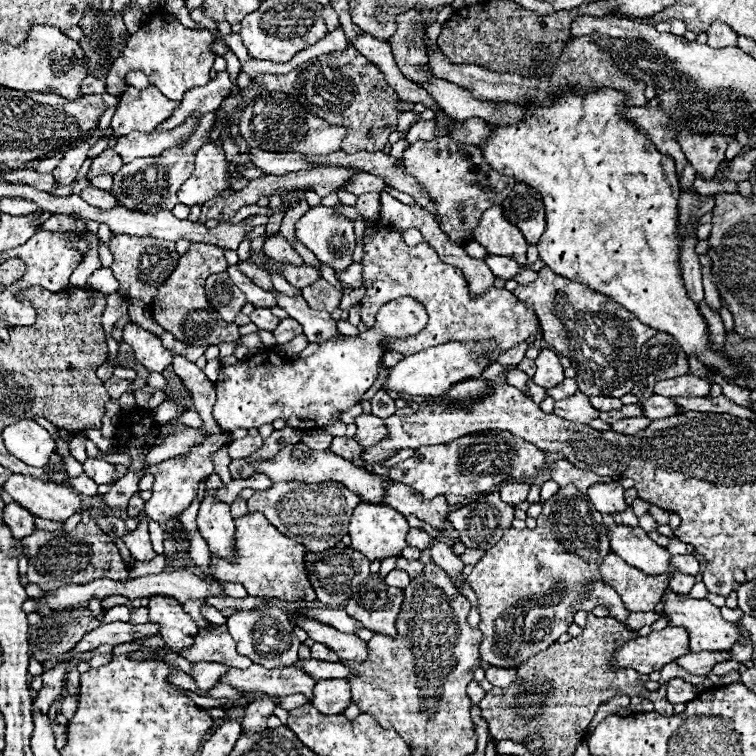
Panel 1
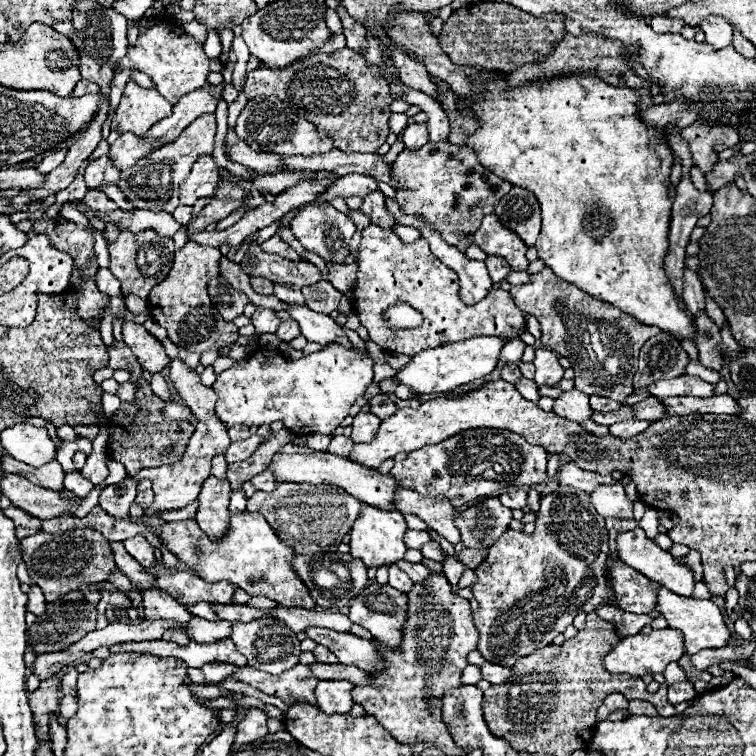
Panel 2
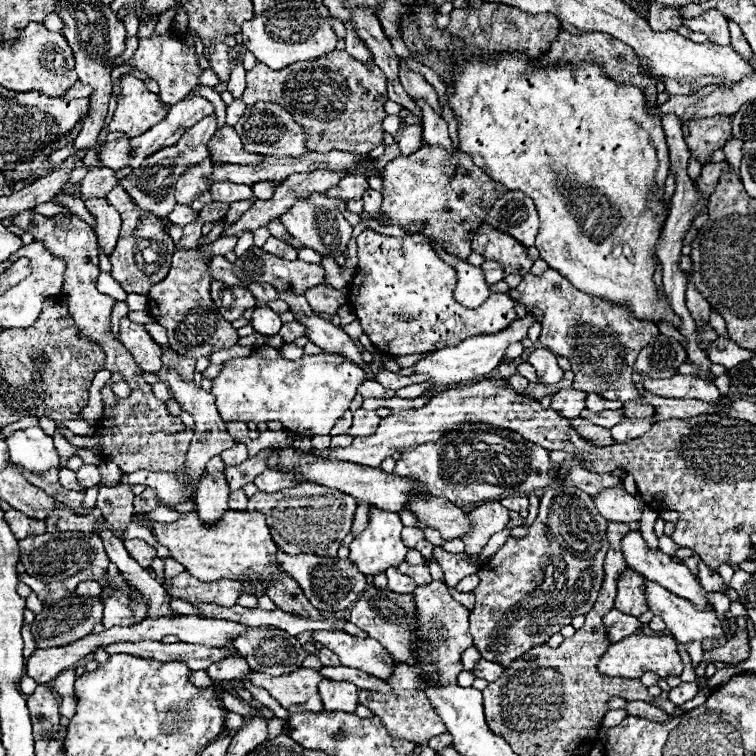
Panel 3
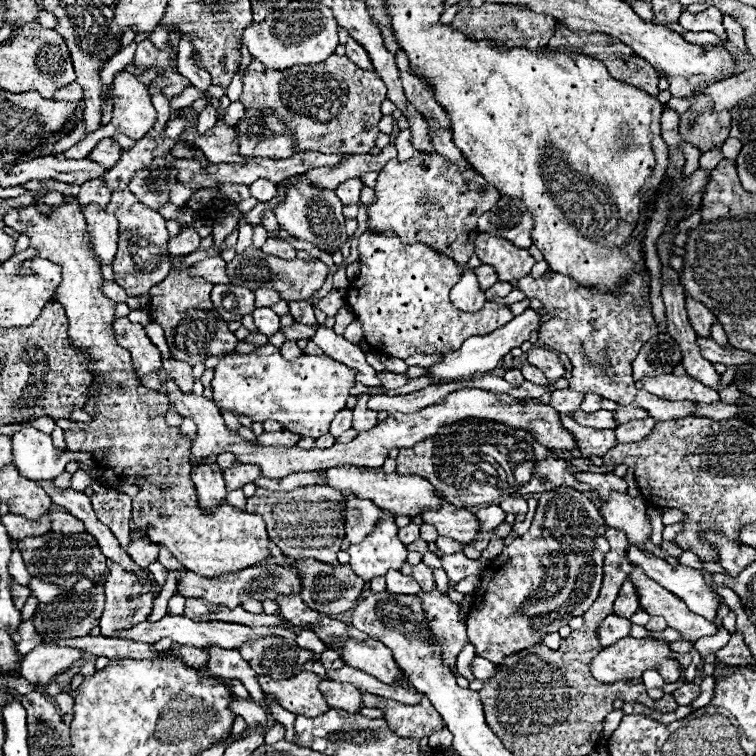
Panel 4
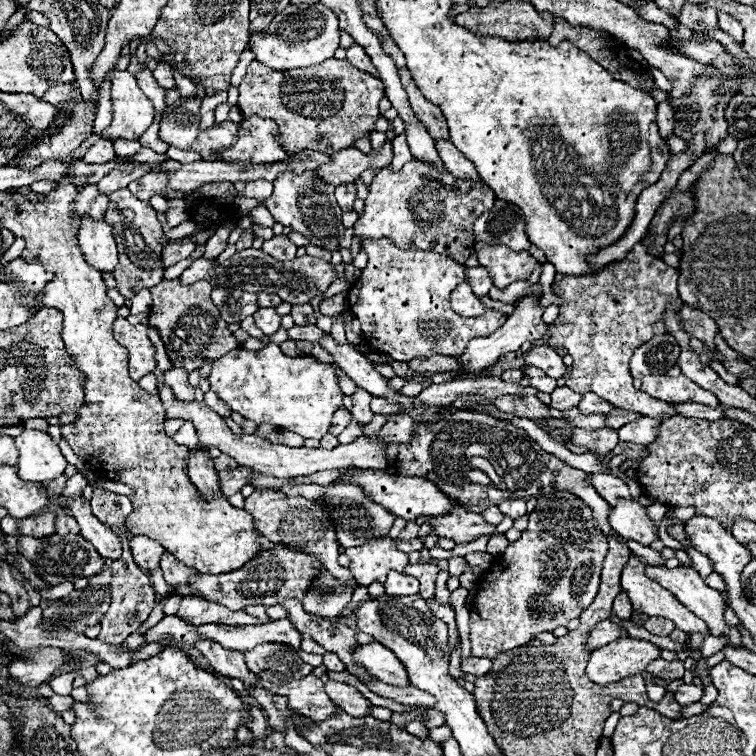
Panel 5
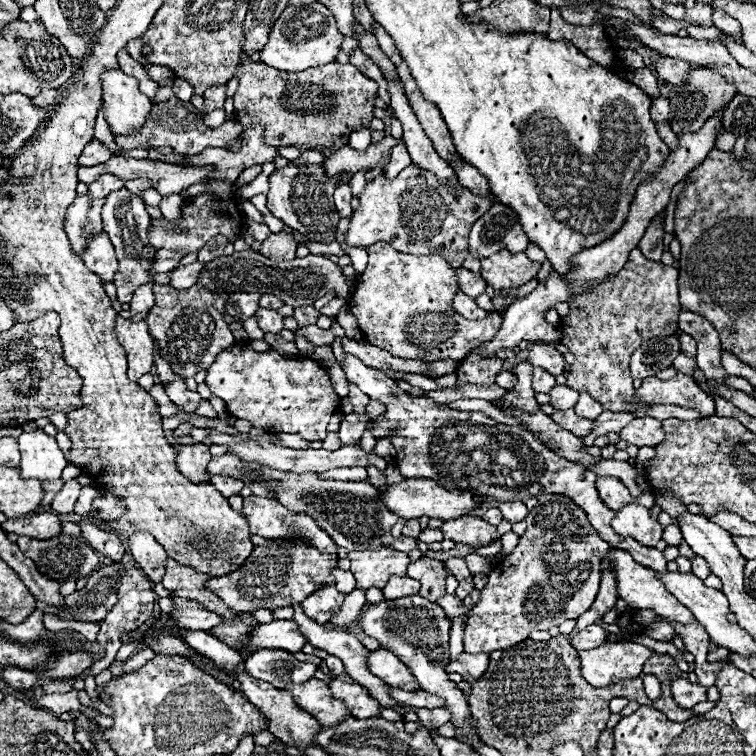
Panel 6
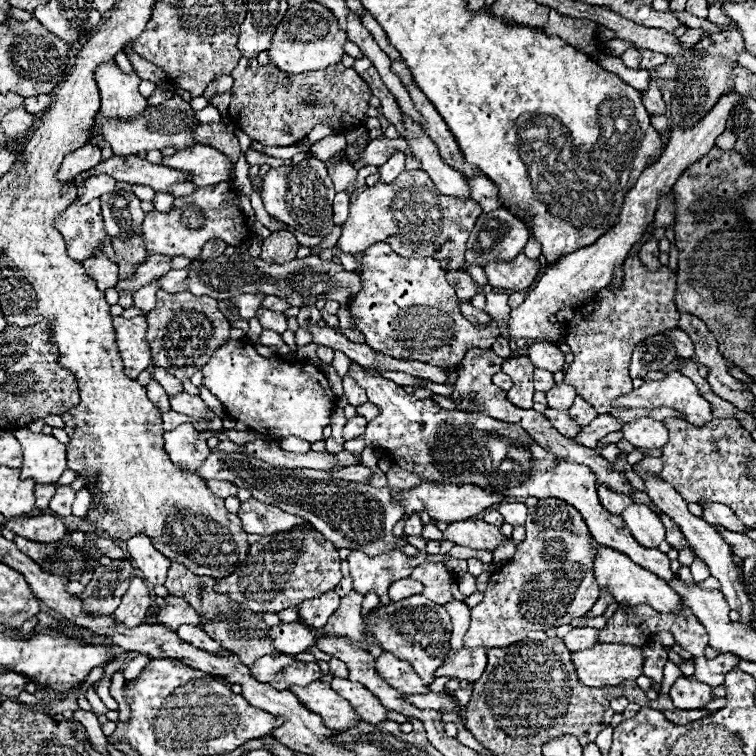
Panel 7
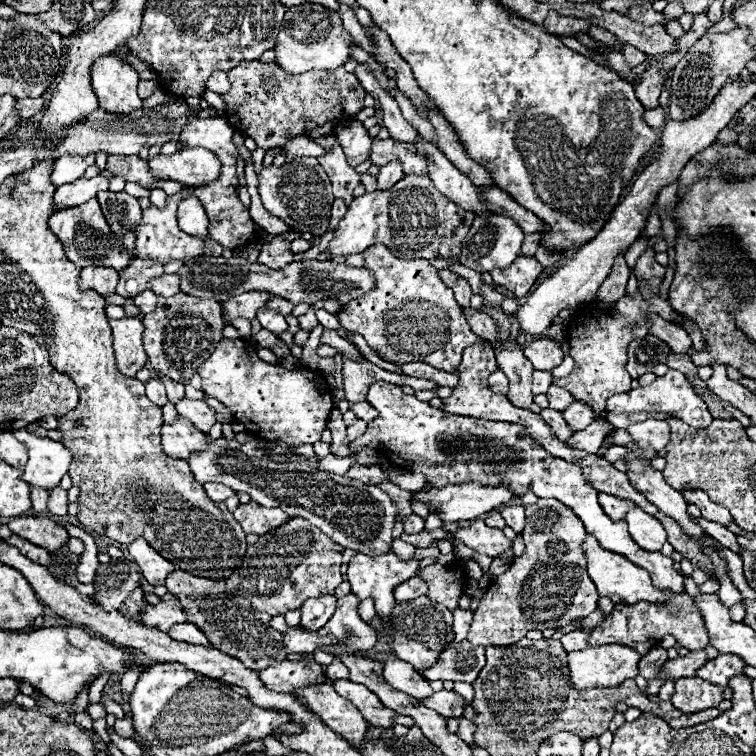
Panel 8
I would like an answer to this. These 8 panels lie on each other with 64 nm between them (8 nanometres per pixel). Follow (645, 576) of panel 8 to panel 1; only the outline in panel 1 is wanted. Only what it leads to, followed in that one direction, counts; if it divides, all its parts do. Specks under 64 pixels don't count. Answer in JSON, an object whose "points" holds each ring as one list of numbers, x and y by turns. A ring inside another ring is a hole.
{"points":[[666,592,666,606,664,612,670,616,670,624,684,626,690,634,690,652,726,652,742,638,738,626,734,622,726,622,720,616,720,608,708,600,694,600,694,598,680,598,674,592]]}

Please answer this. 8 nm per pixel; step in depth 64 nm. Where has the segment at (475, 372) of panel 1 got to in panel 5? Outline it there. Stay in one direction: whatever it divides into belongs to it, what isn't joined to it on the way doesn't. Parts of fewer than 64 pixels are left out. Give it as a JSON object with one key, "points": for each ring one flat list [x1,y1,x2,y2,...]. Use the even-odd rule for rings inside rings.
{"points":[[526,296,522,302,518,302,518,310,508,314,508,320,504,322,502,328,498,328,494,334,490,334,488,338,474,338,466,344,466,352,462,356,456,358,458,366,456,366,456,374,462,374,462,372,468,372,468,374,474,374,474,372,482,372,490,366,494,366,498,362,498,358,502,354,508,354,508,352,516,352,524,342,532,342,532,340,540,340,546,334,546,324,542,322,542,306,540,306,540,298,538,296]]}

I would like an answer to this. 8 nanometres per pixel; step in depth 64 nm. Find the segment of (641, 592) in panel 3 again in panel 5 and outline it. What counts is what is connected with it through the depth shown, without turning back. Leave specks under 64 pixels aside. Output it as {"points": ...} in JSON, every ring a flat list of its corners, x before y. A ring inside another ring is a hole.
{"points":[[620,592,618,596,616,596,616,600,614,600,614,614,618,616,618,618,622,618,622,620,628,620,630,616,632,616,632,604,630,604,630,600,628,600,628,594,626,592]]}

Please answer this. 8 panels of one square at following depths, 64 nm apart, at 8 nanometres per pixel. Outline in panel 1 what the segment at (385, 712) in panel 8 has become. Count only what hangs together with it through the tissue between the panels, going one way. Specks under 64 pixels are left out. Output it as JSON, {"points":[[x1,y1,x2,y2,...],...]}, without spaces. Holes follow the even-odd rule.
{"points":[[346,678,318,680,312,706,322,714,342,714,350,706,350,684]]}

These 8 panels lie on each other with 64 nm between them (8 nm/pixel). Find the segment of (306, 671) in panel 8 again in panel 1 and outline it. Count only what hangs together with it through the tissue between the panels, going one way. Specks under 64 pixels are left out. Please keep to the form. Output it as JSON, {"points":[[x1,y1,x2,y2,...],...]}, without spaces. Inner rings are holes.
{"points":[[268,602,264,606,252,608,252,610,234,612,232,616,228,616,226,626,228,626,230,636,236,640,238,652,252,658,252,662,256,662,264,668,272,670,272,668,292,666,298,658,298,648,300,648,302,642,294,636,292,624,290,624,286,612,274,602]]}

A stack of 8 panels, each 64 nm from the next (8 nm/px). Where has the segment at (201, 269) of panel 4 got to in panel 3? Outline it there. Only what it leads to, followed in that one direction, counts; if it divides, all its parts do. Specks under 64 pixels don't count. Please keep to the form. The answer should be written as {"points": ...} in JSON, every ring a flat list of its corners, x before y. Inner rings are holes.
{"points":[[214,256,210,262,210,274,214,276,214,280,222,280,228,286,246,286,244,280,240,280,234,272,232,272,232,262,228,262,224,256]]}

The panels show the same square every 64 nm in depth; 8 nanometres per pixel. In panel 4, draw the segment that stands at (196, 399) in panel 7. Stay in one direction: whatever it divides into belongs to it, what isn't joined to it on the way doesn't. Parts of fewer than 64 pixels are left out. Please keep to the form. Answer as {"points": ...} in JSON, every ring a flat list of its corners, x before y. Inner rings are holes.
{"points":[[166,358,162,360,162,368,168,372,170,378,174,378,178,382,178,386,184,390,184,392,190,392,192,390,192,366,182,362,182,360,174,360,174,358]]}

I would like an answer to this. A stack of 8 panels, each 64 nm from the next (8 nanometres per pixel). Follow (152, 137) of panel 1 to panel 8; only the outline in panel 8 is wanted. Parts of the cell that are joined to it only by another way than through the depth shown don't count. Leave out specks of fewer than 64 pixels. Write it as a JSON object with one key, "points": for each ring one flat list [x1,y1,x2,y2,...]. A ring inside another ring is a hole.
{"points":[[64,154,56,160,54,164,54,170,52,170,52,182,56,186,62,186,62,184,70,184,74,180,78,180,84,170,88,166,92,166,96,162,96,156,94,154,88,154,88,156,78,156,78,154]]}

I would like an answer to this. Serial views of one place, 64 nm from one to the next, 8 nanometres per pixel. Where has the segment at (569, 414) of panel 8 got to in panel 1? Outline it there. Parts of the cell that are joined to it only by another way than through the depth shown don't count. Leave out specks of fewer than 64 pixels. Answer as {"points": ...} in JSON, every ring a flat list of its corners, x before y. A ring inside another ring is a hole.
{"points":[[590,396,590,404,594,408,598,408,600,412,622,408,622,400,620,398,610,398,610,396]]}

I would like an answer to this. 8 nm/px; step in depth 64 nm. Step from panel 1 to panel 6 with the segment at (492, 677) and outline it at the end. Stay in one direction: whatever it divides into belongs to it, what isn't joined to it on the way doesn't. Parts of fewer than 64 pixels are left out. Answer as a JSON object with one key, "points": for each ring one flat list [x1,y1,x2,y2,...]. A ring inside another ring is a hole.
{"points":[[468,652,460,654,460,658,456,662,450,662,446,666,446,672,458,672,462,676,472,676,472,678,480,678,486,668,488,668,490,656,488,654,478,654,478,656,470,656]]}

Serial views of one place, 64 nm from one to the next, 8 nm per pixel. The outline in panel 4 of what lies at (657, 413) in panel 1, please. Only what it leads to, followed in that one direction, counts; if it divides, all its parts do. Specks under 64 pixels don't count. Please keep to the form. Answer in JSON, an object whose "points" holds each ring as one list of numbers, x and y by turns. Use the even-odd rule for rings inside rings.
{"points":[[628,404,628,406,620,406,618,412,614,412,614,416,616,416,616,422,622,424,622,422,628,422,628,420,634,420,634,418,646,418,650,414,644,408,634,408,632,404]]}

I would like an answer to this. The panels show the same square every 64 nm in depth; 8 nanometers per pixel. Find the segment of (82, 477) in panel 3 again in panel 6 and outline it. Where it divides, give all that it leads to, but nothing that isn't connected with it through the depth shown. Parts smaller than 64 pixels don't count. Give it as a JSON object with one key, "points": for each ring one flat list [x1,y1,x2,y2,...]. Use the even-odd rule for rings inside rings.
{"points":[[78,478,66,482,64,488,56,494,56,498,54,498,54,502,52,502,52,510,54,510,54,512,60,512,60,514,72,512,72,510,74,510,74,504,76,504,76,500,78,500,78,496,80,496,80,488,82,488,82,486,78,484]]}

